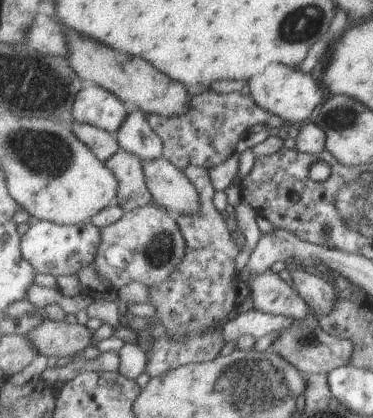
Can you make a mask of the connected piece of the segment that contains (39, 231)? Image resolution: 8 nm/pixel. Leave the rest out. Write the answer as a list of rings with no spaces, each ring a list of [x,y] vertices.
[[[33,220],[22,235],[22,254],[38,273],[53,275],[73,275],[81,267],[94,264],[100,249],[102,230],[94,223],[61,225],[47,220]]]

